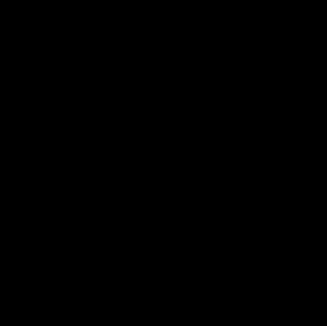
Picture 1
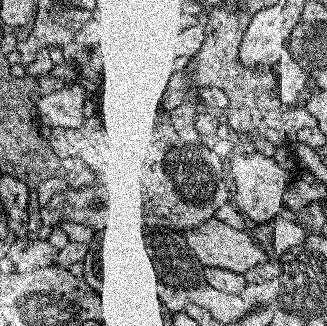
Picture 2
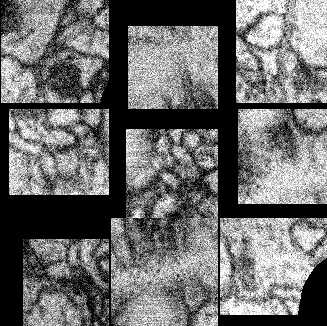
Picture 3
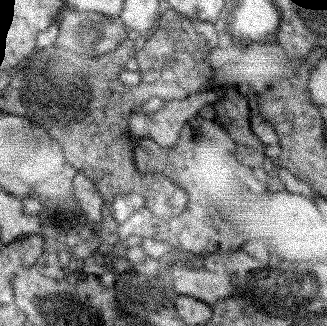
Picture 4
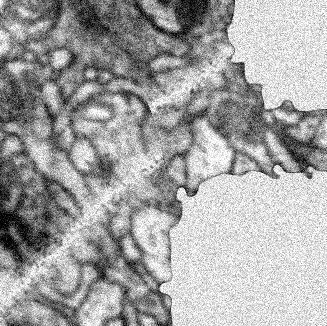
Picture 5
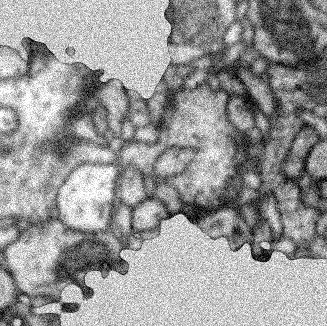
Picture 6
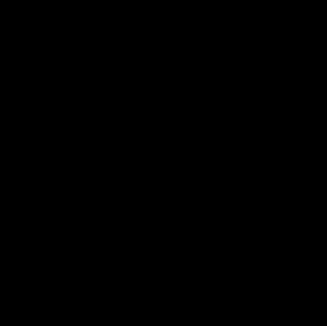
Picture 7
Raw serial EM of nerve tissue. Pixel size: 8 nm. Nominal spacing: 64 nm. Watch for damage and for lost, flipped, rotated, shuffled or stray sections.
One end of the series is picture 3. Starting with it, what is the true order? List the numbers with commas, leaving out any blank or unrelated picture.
3, 6, 5, 4, 2

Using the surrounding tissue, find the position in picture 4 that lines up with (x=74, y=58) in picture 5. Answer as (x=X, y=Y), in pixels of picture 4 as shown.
(x=126, y=89)

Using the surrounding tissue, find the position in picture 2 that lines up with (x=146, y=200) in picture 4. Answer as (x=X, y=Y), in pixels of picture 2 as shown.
(x=70, y=185)

